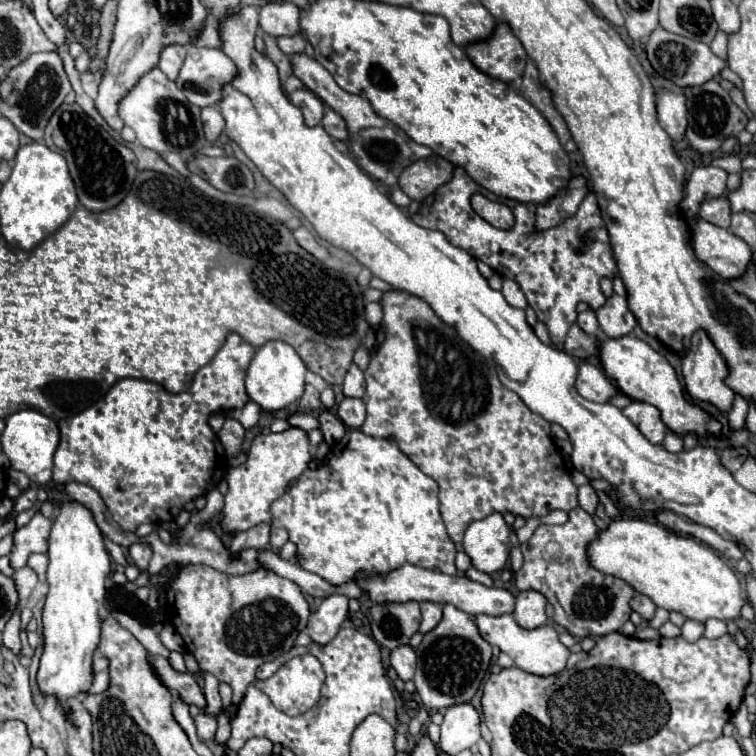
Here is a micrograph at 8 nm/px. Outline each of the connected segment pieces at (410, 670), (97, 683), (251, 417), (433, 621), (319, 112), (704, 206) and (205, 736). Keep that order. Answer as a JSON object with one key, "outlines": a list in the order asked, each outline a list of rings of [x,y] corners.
{"outlines":[[[[410,646],[396,648],[396,652],[390,652],[390,666],[396,670],[398,678],[408,682],[414,676],[416,670],[416,654]]],[[[104,670],[104,672],[98,672],[98,674],[94,676],[92,688],[90,688],[88,692],[90,692],[90,694],[100,694],[100,692],[106,692],[108,686],[110,686],[110,674],[108,674],[108,670]]],[[[248,402],[248,404],[242,406],[242,408],[230,410],[226,416],[232,416],[232,418],[238,420],[244,428],[252,428],[252,426],[256,426],[256,422],[258,422],[258,418],[260,418],[260,406],[254,404],[254,402]]],[[[420,602],[420,610],[422,610],[420,632],[426,634],[432,628],[436,628],[436,624],[442,620],[442,606],[434,604],[434,602]]],[[[302,88],[302,90],[294,90],[292,94],[288,94],[288,98],[290,98],[290,102],[294,106],[298,106],[302,110],[304,120],[306,120],[308,126],[318,126],[322,122],[324,104],[322,104],[322,100],[314,92]]],[[[722,194],[712,200],[704,200],[700,204],[698,216],[710,224],[716,224],[720,228],[730,228],[730,200],[728,194]]],[[[200,712],[196,718],[194,718],[194,722],[196,722],[196,728],[198,728],[198,738],[200,740],[214,740],[214,736],[216,736],[216,718],[212,718],[212,716],[208,716],[206,712]]]]}

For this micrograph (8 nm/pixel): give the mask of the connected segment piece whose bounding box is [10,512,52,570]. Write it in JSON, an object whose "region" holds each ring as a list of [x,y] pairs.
{"region":[[[40,512],[34,514],[30,524],[14,532],[14,548],[10,552],[10,566],[14,570],[26,566],[26,560],[32,552],[46,554],[48,550],[48,534],[50,534],[52,520],[42,516]]]}

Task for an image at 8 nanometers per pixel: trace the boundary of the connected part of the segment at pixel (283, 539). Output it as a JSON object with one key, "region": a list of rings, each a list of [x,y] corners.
{"region":[[[272,526],[272,530],[270,530],[270,548],[280,550],[286,542],[288,542],[288,532],[282,530],[282,528]]]}

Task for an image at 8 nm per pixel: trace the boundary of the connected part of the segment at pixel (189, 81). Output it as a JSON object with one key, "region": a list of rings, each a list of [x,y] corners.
{"region":[[[190,44],[176,84],[192,104],[206,108],[222,100],[222,88],[236,76],[236,64],[222,50]]]}

